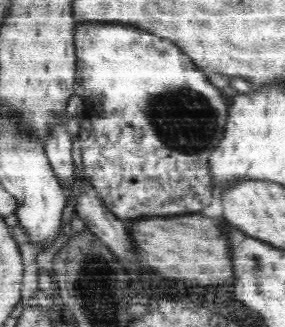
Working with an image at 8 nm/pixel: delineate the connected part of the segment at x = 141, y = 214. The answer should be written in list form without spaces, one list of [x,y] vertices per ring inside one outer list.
[[[82,23],[78,24],[74,30],[75,55],[77,56],[75,94],[84,100],[97,98],[96,107],[100,110],[98,115],[85,118],[89,134],[86,140],[81,141],[83,174],[92,184],[97,195],[101,197],[101,201],[108,211],[124,222],[199,213],[203,208],[212,204],[212,175],[209,174],[208,160],[210,152],[216,148],[223,137],[226,118],[228,118],[228,104],[222,98],[220,90],[208,82],[204,72],[200,68],[196,68],[192,60],[186,54],[182,54],[182,50],[176,44],[172,44],[166,38],[154,36],[154,33],[134,30],[128,26],[112,23]]]

